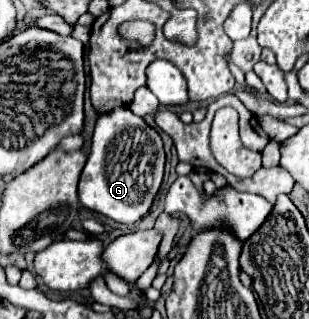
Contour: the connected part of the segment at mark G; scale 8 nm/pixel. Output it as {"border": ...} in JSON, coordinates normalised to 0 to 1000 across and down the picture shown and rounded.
{"border":[[[411,332],[327,357],[307,389],[282,514],[256,564],[256,633],[385,702],[437,702],[456,690],[521,583],[534,476],[521,426],[456,364],[437,364]]]}

